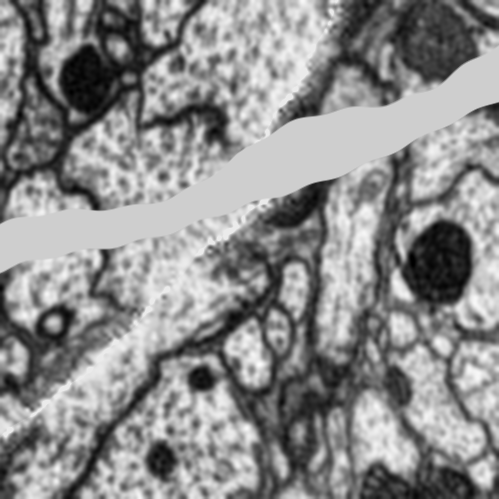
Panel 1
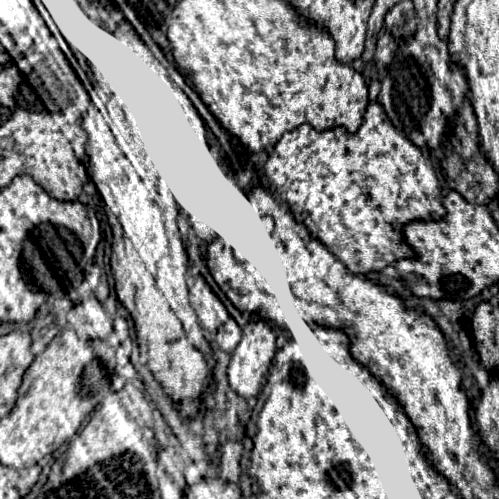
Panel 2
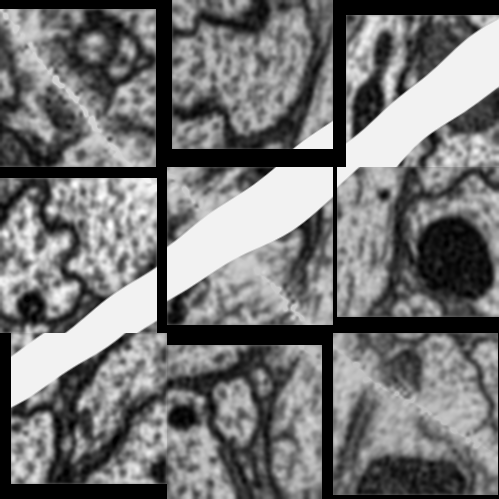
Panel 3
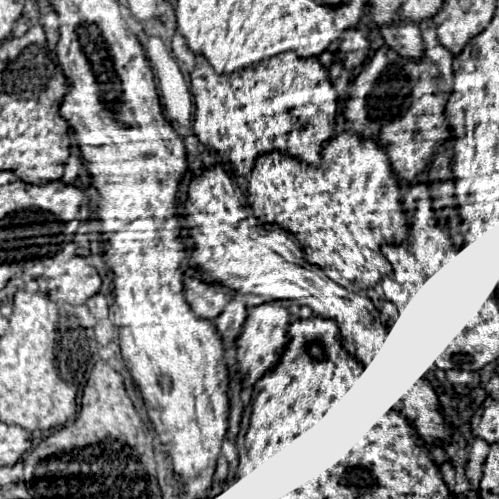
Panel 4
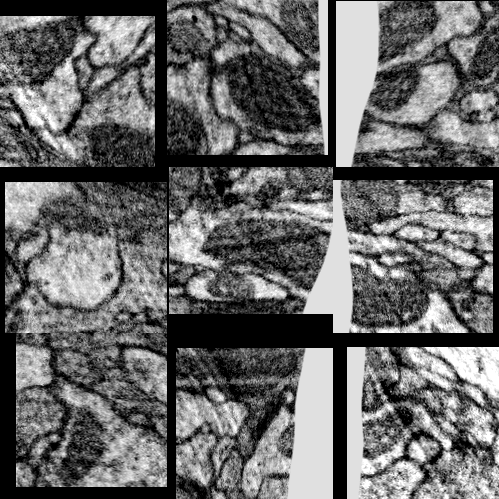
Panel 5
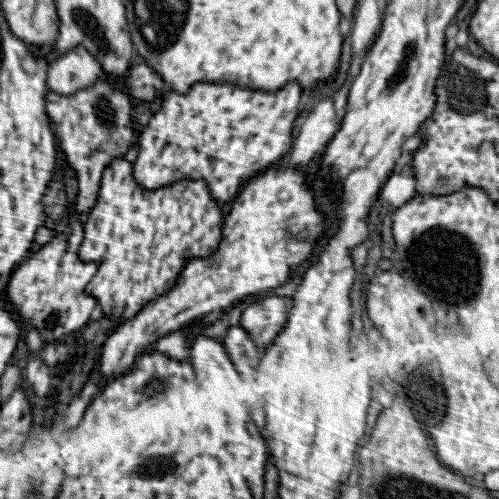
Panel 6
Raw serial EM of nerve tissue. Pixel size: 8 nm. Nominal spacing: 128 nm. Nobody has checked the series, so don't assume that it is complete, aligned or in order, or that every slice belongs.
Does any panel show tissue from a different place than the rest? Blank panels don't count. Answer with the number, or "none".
5

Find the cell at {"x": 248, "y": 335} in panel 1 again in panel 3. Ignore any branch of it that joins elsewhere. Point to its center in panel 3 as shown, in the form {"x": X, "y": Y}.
{"x": 236, "y": 416}

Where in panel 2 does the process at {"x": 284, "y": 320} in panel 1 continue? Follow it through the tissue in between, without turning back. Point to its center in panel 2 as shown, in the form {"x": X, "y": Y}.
{"x": 227, "y": 337}

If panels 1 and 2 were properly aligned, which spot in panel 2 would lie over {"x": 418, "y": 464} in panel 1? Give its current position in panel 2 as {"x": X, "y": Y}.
{"x": 73, "y": 463}

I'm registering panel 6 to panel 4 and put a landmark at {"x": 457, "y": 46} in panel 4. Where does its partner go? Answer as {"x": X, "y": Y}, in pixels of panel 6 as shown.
{"x": 43, "y": 47}

